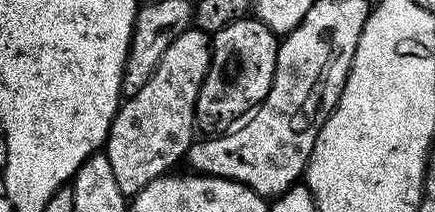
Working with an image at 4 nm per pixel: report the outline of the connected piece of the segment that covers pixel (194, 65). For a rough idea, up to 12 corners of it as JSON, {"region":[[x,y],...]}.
{"region":[[192,28],[122,99],[105,153],[124,195],[184,161],[212,35]]}

